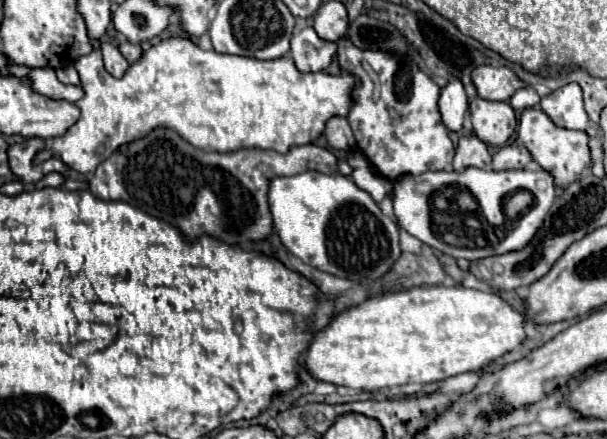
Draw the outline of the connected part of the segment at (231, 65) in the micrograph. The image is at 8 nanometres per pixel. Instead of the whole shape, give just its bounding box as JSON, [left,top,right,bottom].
[34,37,360,175]

